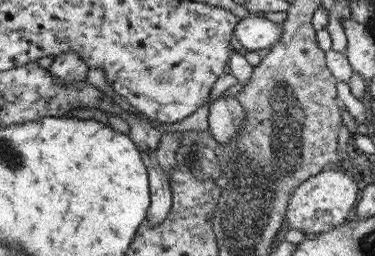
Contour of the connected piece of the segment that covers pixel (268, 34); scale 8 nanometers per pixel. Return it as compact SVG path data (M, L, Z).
M255 16L240 20L233 36L246 51L253 50L263 54L282 38L282 33L283 25Z

